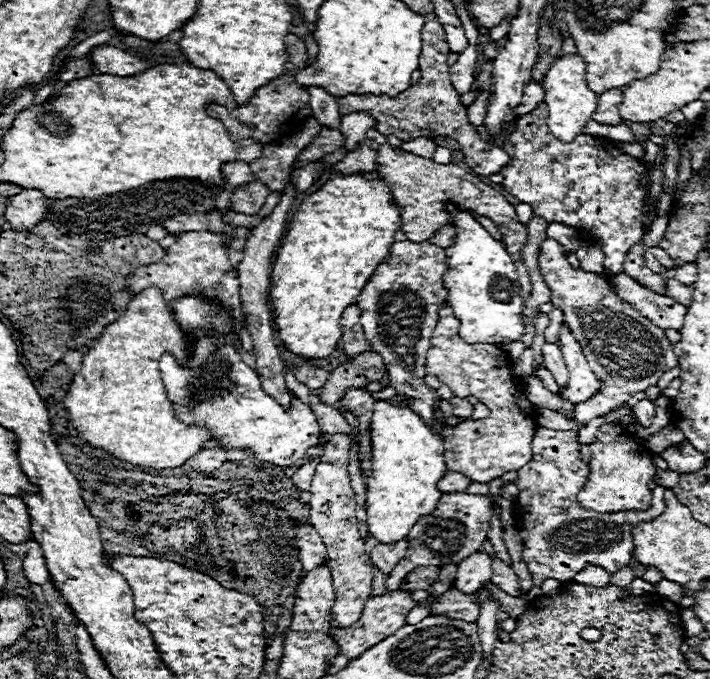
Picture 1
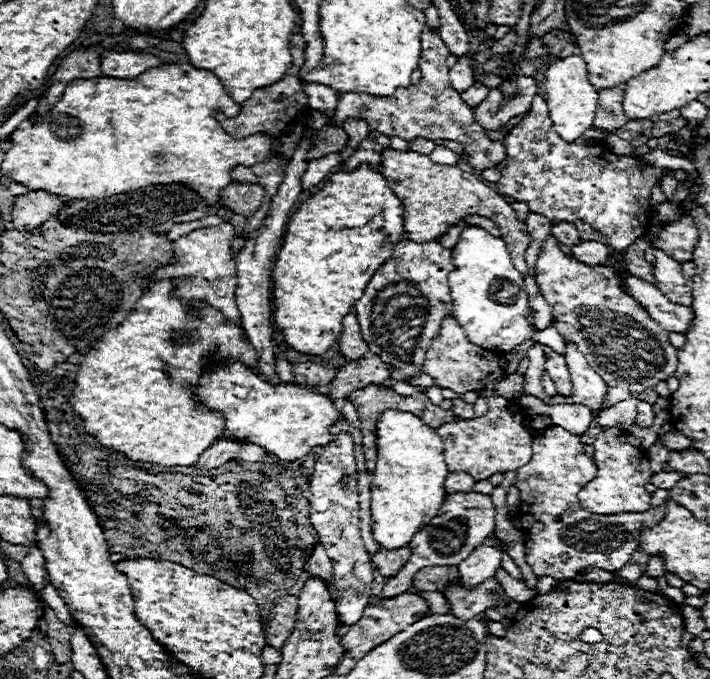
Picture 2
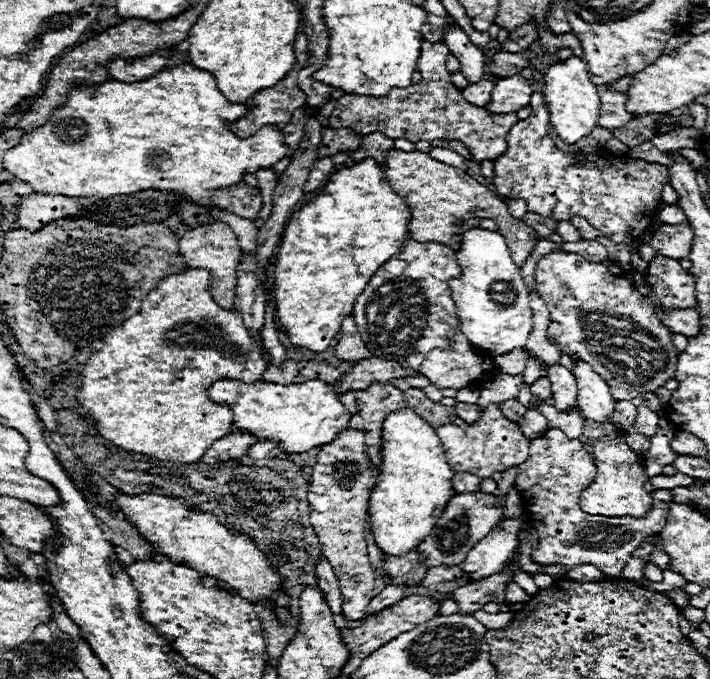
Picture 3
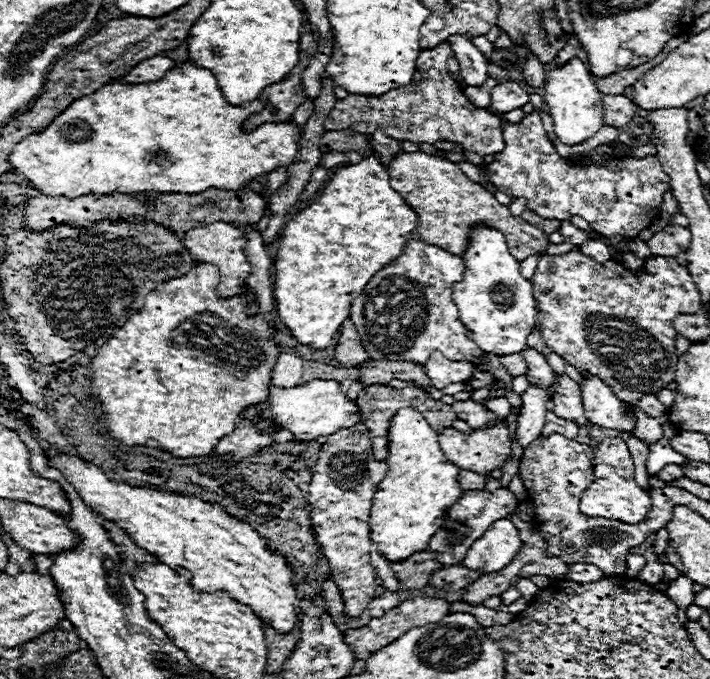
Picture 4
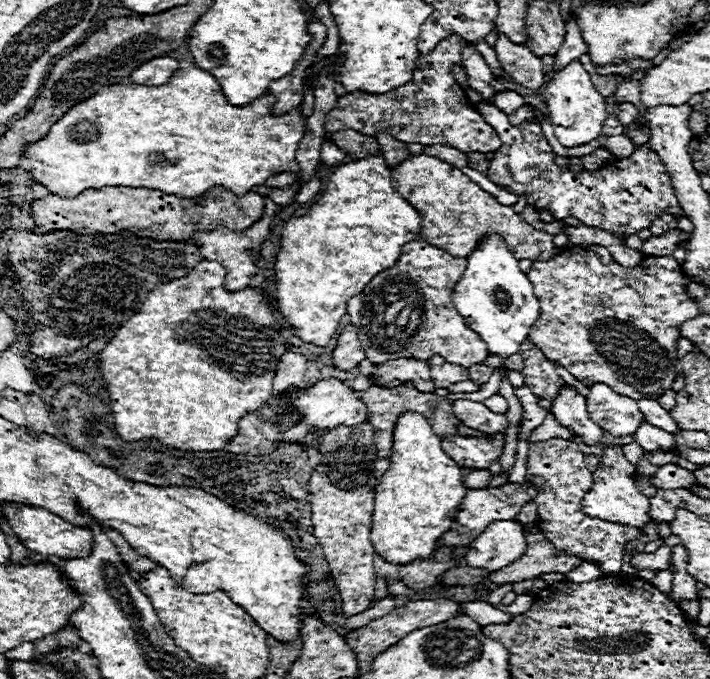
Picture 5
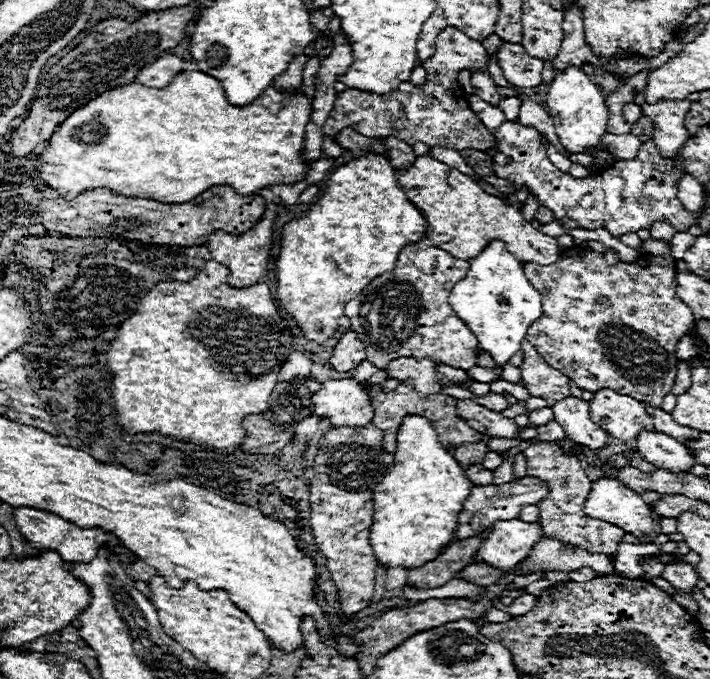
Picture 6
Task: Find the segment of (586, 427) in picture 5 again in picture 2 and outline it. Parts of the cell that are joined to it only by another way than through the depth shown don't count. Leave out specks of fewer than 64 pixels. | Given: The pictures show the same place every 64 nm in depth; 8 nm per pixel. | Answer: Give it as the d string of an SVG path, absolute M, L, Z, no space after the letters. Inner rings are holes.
M546 346L544 352L546 352L546 372L550 374L550 378L556 386L556 392L568 396L572 392L572 382L570 382L570 372L568 372L568 366L564 362L564 356L560 356L550 346Z

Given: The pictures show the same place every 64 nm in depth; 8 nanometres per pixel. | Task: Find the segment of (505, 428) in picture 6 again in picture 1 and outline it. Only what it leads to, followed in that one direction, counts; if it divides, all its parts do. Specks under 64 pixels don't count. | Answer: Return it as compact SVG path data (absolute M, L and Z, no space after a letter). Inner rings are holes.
M452 396L448 402L452 404L454 416L458 416L458 418L470 418L470 414L472 414L472 404L470 404L468 400L458 398L458 396Z

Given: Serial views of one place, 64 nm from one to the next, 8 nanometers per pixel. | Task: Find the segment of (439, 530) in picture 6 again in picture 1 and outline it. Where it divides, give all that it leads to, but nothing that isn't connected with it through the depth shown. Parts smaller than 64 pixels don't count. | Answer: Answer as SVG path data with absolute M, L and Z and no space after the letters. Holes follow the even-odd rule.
M376 400L374 404L370 442L372 470L366 478L366 524L378 542L390 544L394 540L404 540L418 516L426 516L426 512L432 512L434 504L438 504L442 492L438 492L436 482L446 472L444 444L414 410L394 406L388 400Z

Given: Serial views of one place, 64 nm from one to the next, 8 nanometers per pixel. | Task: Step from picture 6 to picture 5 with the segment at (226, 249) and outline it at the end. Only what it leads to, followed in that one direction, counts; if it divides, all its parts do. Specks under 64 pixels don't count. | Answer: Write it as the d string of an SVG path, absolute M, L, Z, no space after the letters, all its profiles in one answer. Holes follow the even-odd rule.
M264 196L264 198L266 198L264 216L262 216L262 220L258 220L258 224L254 224L254 228L242 230L242 232L234 232L234 230L230 230L226 226L216 226L210 232L194 232L192 238L190 238L190 244L200 248L204 260L214 260L214 262L218 262L218 264L224 266L224 270L226 270L224 288L228 292L238 292L238 290L248 288L252 276L256 274L254 254L258 252L258 248L262 246L262 242L268 238L268 234L270 234L270 222L272 222L272 218L276 214L276 204L270 200L270 196Z

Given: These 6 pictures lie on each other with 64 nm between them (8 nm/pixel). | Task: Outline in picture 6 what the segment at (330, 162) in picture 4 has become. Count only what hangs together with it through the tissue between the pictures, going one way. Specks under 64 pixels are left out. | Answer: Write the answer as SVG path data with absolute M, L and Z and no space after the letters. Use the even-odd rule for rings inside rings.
M326 137L323 142L323 155L337 159L343 152L343 148L332 138Z

